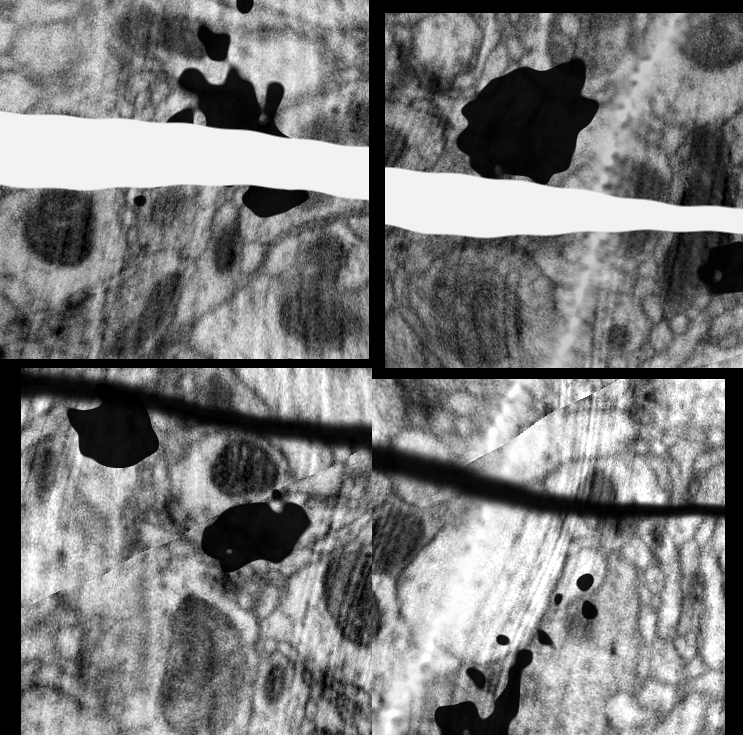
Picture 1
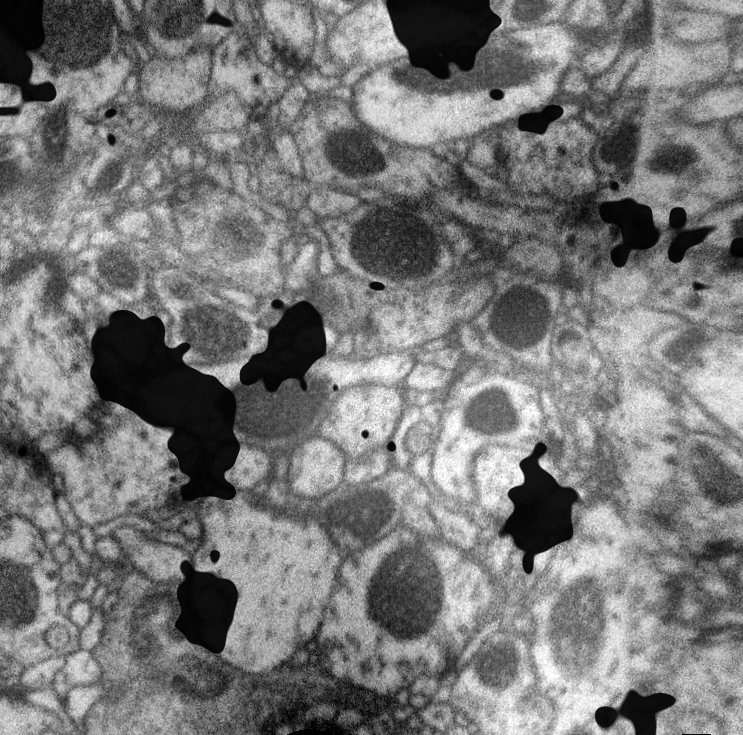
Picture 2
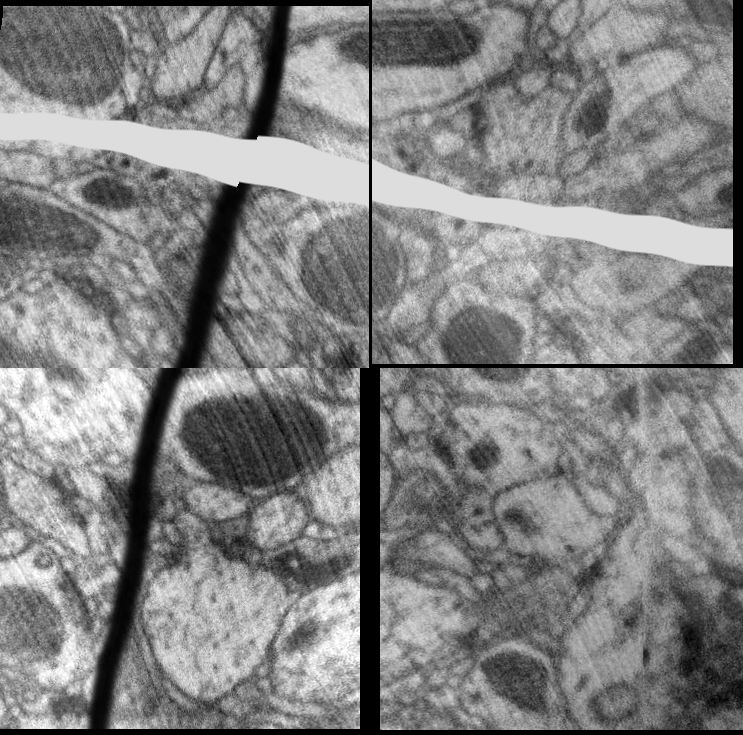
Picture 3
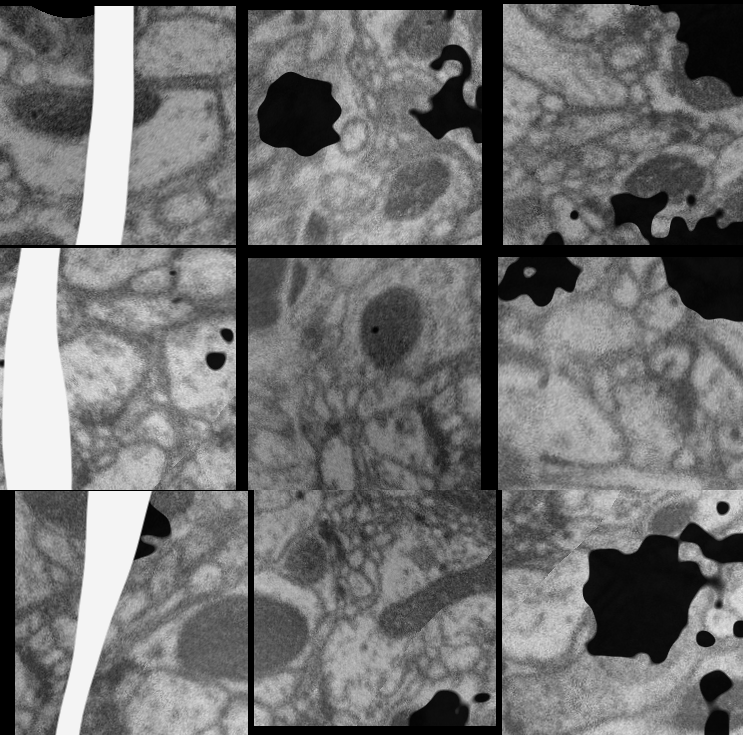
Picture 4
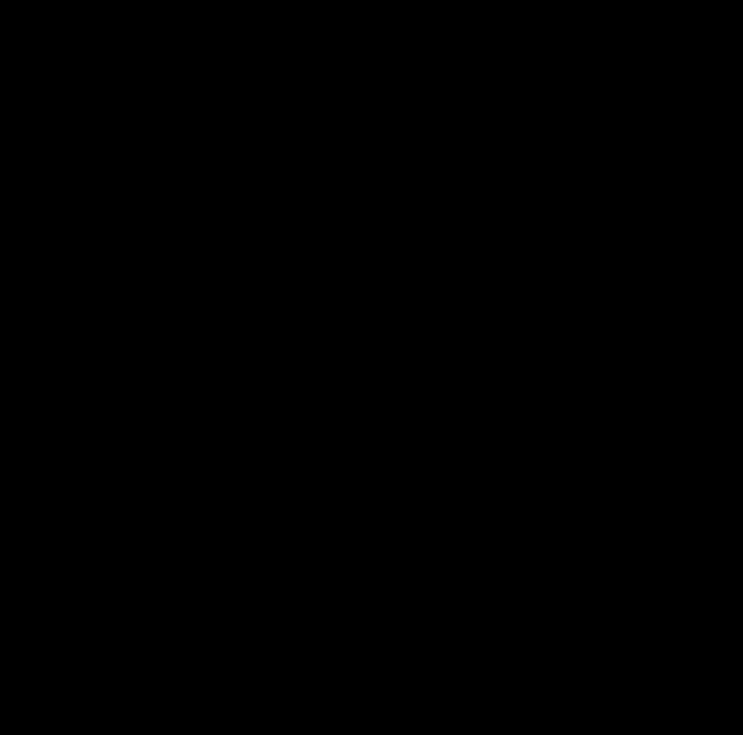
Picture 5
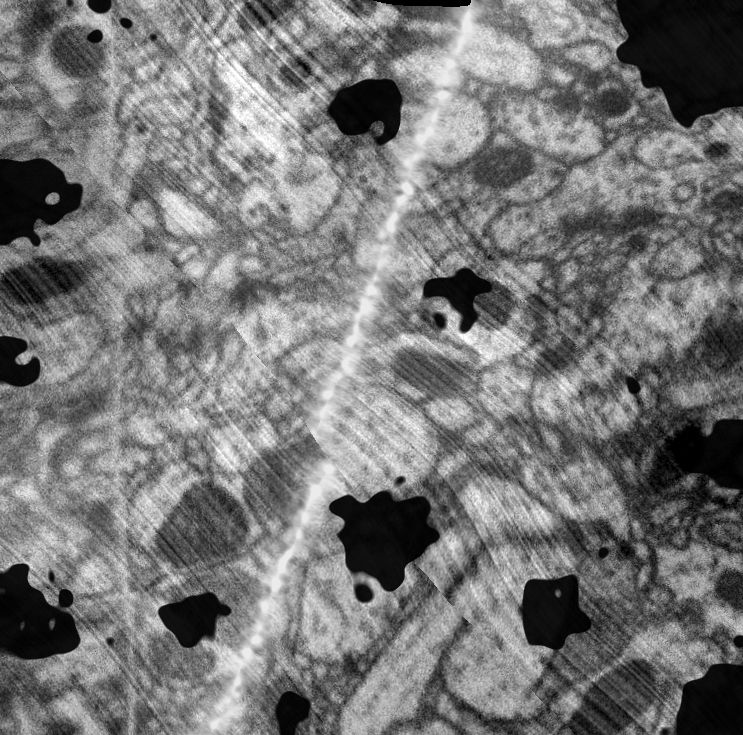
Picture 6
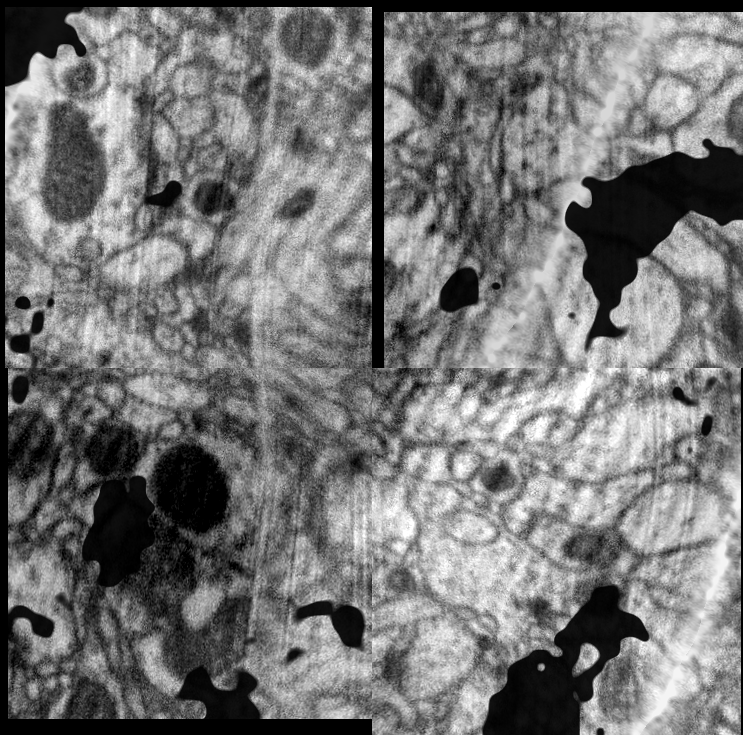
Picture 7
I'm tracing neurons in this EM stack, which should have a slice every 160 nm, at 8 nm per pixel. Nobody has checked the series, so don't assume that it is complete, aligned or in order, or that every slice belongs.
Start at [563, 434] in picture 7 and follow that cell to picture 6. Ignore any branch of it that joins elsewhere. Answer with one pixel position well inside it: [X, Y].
[596, 57]

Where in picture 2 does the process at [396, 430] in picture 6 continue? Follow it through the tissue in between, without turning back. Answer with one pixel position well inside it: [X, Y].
[365, 417]

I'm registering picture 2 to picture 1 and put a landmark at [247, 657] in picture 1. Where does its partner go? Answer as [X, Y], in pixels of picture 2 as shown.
[533, 638]

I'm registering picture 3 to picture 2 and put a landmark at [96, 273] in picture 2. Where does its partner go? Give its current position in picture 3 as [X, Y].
[140, 313]

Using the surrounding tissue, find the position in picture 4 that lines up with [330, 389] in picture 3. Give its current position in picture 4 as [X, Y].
[181, 599]

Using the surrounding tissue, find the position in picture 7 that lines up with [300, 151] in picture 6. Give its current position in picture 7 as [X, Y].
[65, 160]

